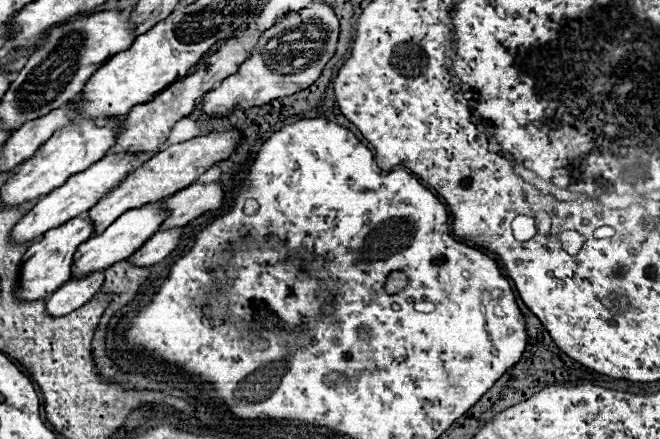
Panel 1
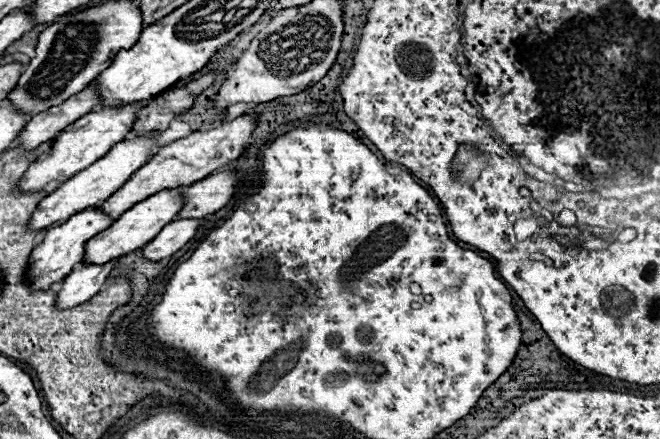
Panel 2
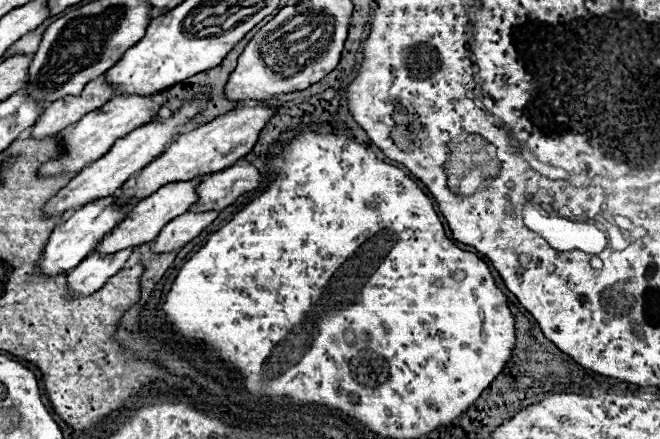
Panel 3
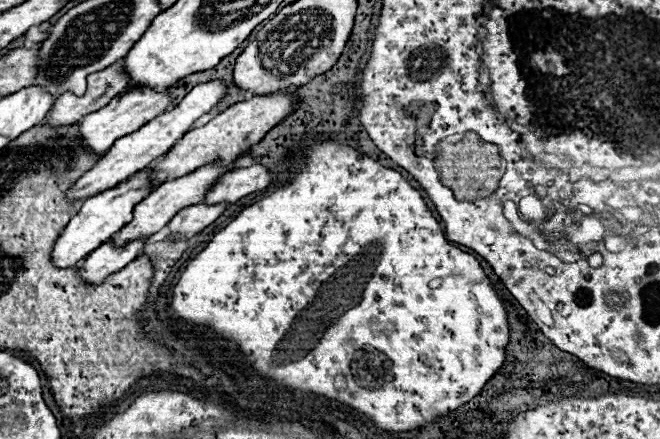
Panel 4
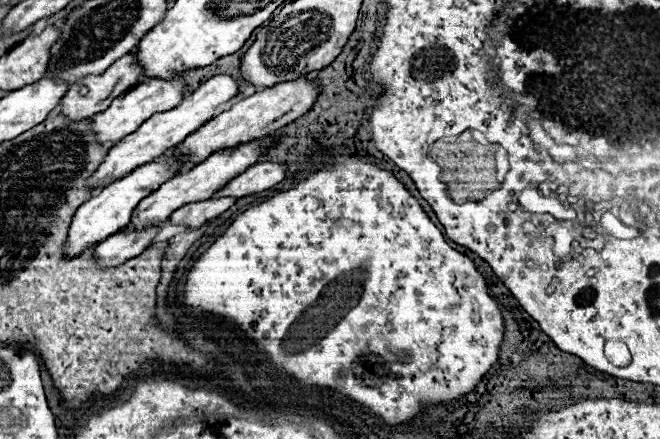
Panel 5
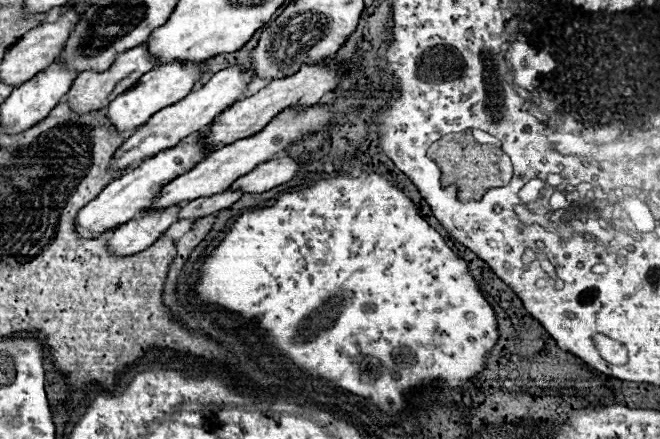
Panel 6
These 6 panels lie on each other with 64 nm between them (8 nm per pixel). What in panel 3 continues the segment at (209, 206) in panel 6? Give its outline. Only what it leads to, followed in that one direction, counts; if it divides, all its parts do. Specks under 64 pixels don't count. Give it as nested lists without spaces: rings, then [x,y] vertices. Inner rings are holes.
[[[188,210],[180,216],[176,216],[172,222],[168,222],[162,228],[160,236],[154,242],[154,250],[156,252],[170,252],[170,250],[182,248],[192,238],[196,238],[210,222],[214,222],[218,214],[220,214],[220,210],[208,210],[208,212]]]

